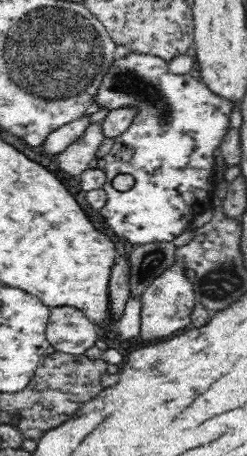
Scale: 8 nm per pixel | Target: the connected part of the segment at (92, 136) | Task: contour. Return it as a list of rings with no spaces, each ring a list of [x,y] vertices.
[[[90,124],[80,138],[57,155],[58,166],[70,175],[79,176],[96,157],[96,151],[104,138],[103,125]]]

